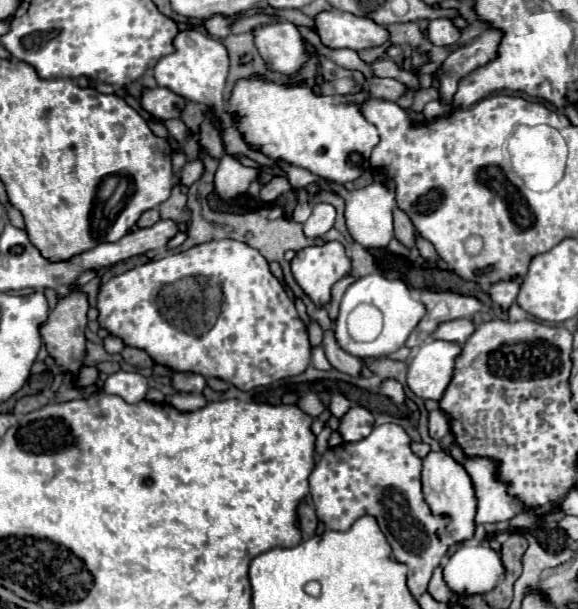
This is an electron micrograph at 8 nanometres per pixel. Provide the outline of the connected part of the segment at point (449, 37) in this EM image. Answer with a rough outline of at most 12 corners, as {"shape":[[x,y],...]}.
{"shape":[[449,18],[429,22],[427,38],[435,46],[451,46],[459,30]]}

